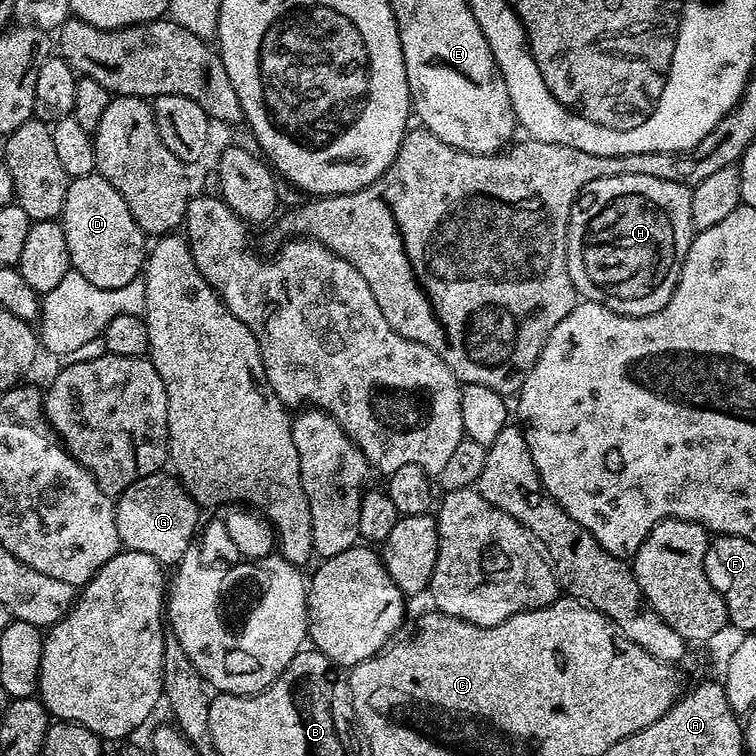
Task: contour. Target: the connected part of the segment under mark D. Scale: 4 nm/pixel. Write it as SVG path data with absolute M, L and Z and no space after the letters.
M99 174L78 176L69 183L62 213L70 262L82 277L102 288L126 286L141 275L146 263L146 237L134 222L126 198Z

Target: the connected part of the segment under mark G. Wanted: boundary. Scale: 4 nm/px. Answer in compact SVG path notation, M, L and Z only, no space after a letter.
M161 470L146 478L138 478L138 482L126 486L126 490L115 497L116 525L120 543L127 551L150 554L150 558L154 558L162 566L175 566L193 547L202 512L194 497L185 490L179 479L172 474L167 476L166 473L167 471Z

